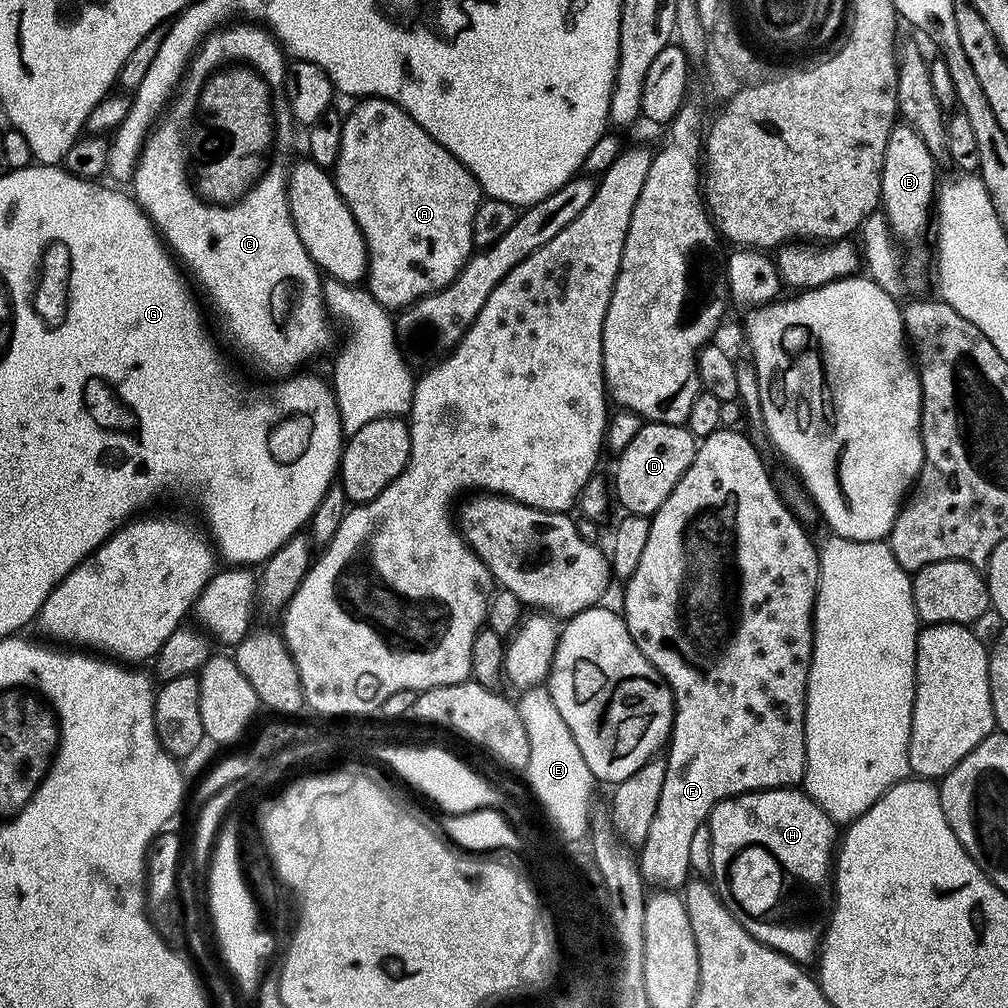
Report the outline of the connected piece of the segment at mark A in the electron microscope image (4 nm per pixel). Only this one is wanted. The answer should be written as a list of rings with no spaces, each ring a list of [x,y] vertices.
[[[369,96],[361,99],[352,108],[352,113],[345,118],[344,124],[339,125],[340,129],[340,152],[337,154],[334,165],[334,179],[336,188],[342,194],[348,209],[354,214],[356,225],[364,236],[364,244],[368,248],[368,270],[366,273],[366,287],[372,293],[372,297],[386,309],[403,310],[419,301],[421,298],[427,298],[434,292],[441,291],[448,287],[449,284],[456,283],[456,277],[464,271],[470,257],[474,252],[474,229],[476,226],[476,212],[480,209],[482,203],[482,193],[480,184],[470,174],[470,170],[450,150],[443,148],[406,110],[402,110],[394,102],[382,99],[381,96]]]

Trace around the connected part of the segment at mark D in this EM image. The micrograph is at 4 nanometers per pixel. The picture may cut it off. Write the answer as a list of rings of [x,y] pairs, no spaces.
[[[645,423],[643,428],[638,430],[638,434],[634,436],[634,440],[626,446],[623,452],[619,453],[617,459],[620,461],[616,464],[616,490],[614,486],[614,494],[615,497],[617,494],[620,498],[620,502],[625,508],[624,512],[649,518],[655,516],[656,511],[662,506],[662,502],[666,502],[666,498],[670,498],[674,486],[678,486],[682,474],[686,474],[686,470],[690,470],[696,457],[697,447],[698,440],[687,427],[679,424]]]

